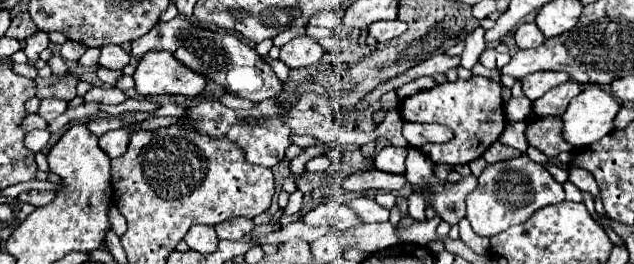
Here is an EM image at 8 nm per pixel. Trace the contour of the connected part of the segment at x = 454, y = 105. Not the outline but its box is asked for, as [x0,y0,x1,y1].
[398,77,504,165]

